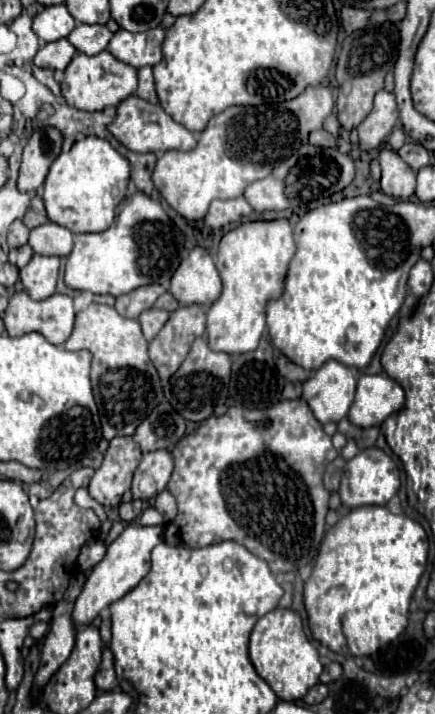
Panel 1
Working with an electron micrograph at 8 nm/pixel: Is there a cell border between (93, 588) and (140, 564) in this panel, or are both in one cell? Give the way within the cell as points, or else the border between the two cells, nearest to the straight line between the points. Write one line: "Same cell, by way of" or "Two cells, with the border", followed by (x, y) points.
Same cell, by way of (105, 583), (132, 562)

